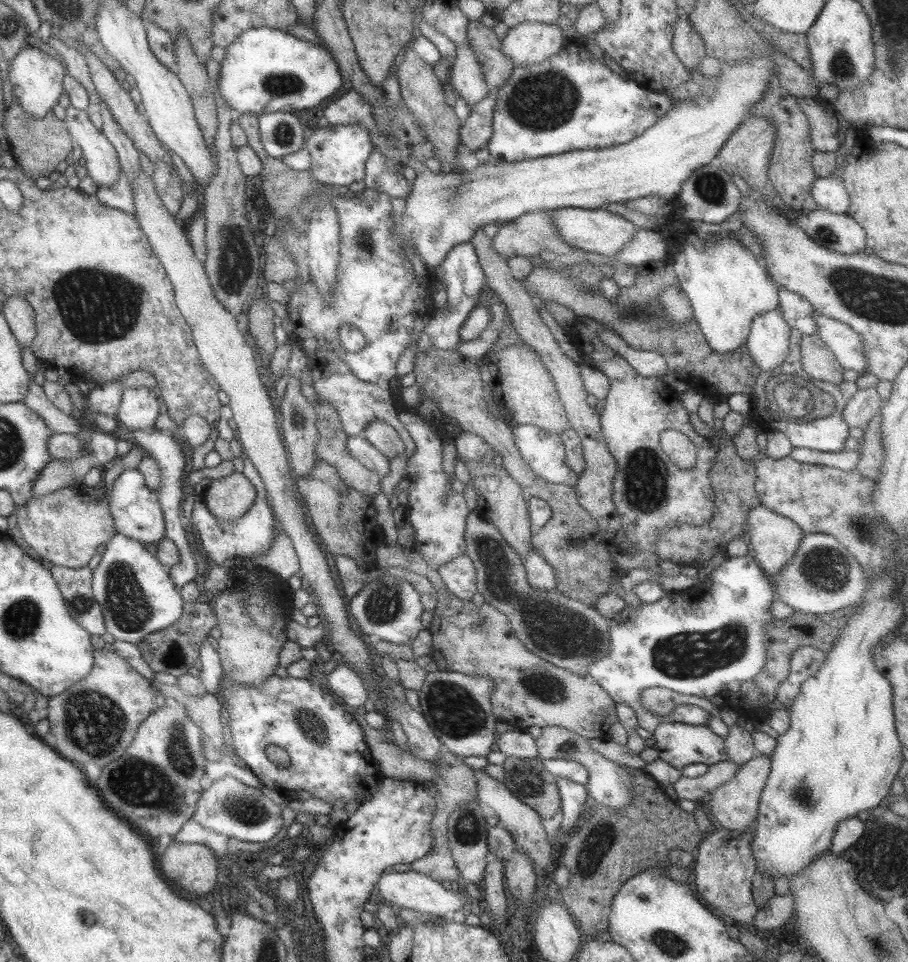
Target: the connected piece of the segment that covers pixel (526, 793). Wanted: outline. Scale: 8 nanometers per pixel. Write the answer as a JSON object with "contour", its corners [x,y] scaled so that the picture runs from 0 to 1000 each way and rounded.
{"contour":[[[555,788],[553,813],[558,821],[580,836],[596,851],[606,851],[617,843],[612,809],[593,788]]]}

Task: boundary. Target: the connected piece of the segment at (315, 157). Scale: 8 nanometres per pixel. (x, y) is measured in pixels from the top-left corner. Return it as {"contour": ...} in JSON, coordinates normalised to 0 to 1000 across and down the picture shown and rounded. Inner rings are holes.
{"contour":[[[363,129],[360,132],[349,133],[343,140],[335,144],[335,154],[340,159],[340,179],[347,187],[355,191],[380,193],[387,189],[400,187],[402,167],[409,157],[413,156],[406,137],[398,129]]]}

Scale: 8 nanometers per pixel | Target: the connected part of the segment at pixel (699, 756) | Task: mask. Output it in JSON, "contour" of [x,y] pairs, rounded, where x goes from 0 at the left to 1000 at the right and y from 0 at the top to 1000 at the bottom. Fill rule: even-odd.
{"contour":[[[732,749],[721,756],[719,777],[729,788],[750,800],[763,793],[787,794],[801,790],[797,784],[797,768],[789,765],[778,754],[760,754]]]}

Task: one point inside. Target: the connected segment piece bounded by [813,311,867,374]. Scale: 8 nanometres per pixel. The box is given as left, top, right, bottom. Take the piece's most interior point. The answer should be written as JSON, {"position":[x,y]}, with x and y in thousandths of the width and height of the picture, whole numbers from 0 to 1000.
{"position":[933,361]}

